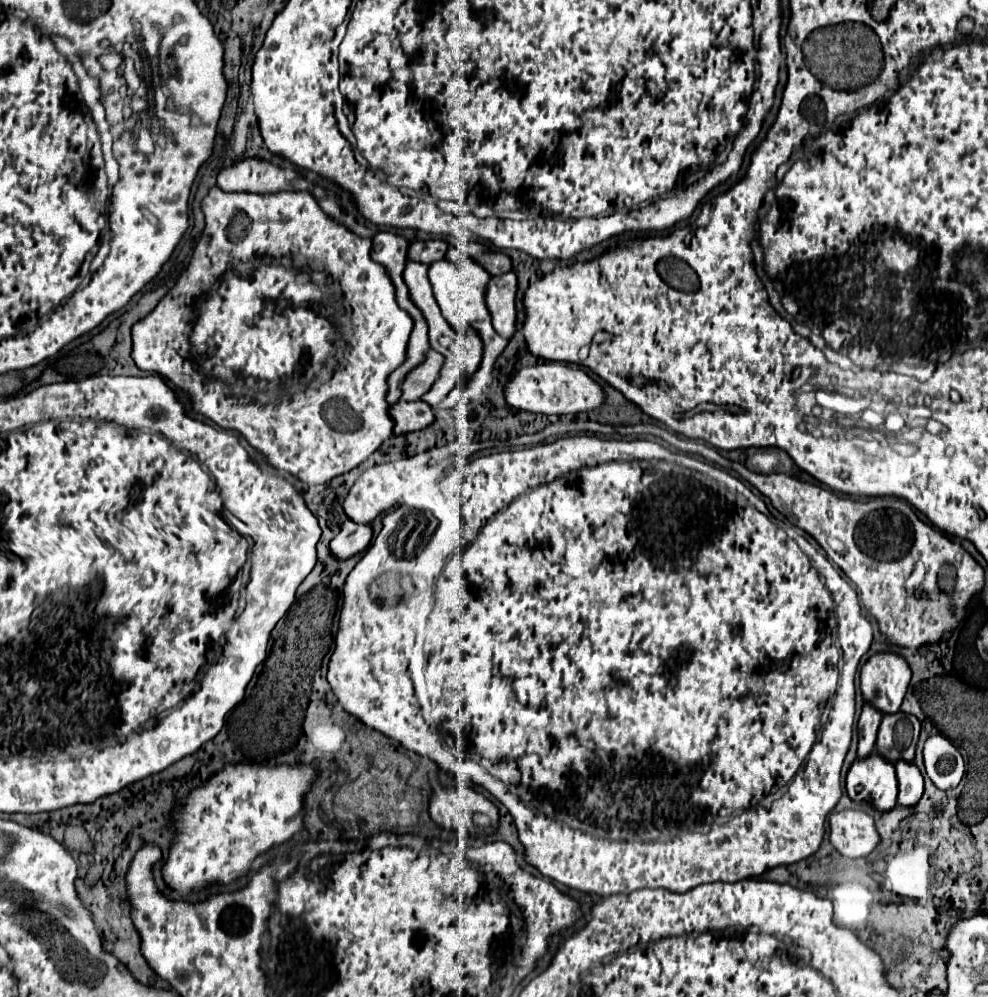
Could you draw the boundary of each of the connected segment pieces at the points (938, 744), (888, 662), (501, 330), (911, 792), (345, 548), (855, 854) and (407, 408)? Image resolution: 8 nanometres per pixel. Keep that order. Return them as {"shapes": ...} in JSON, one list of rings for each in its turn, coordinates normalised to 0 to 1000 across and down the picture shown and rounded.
{"shapes":[[[[946,736],[938,740],[934,762],[936,762],[938,778],[944,782],[944,786],[950,792],[967,790],[977,776],[973,754],[954,736]]],[[[888,654],[871,670],[873,700],[894,716],[910,714],[920,682],[920,666],[906,654]]],[[[519,273],[499,277],[493,287],[493,307],[499,317],[499,329],[513,341],[519,339],[523,325],[521,295],[523,295],[523,277]]],[[[908,762],[906,772],[908,772],[908,782],[910,782],[908,804],[912,808],[926,808],[934,796],[934,778],[932,778],[930,770],[926,768],[926,764]]],[[[349,522],[345,534],[335,542],[333,548],[343,562],[349,562],[369,552],[376,546],[376,540],[378,540],[378,532],[373,526],[361,526],[357,522]]],[[[876,810],[843,814],[839,826],[841,847],[855,861],[878,861],[892,845],[886,822]]],[[[404,401],[402,405],[396,407],[396,415],[400,421],[400,435],[412,435],[412,433],[420,433],[420,431],[428,431],[434,425],[438,425],[440,417],[434,405],[430,405],[428,401],[422,403],[410,403]]]]}

